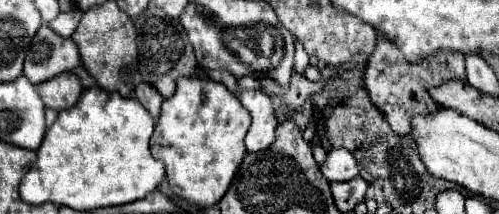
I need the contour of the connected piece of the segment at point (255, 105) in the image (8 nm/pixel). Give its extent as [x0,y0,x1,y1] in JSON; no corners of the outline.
[238,91,278,153]

